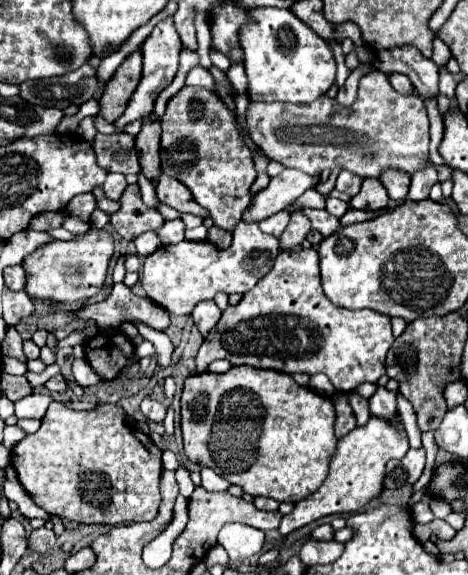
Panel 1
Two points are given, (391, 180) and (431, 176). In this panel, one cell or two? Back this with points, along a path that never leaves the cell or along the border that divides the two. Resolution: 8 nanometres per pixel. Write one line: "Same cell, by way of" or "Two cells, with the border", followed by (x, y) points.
Two cells, with the border (406, 199), (411, 184), (410, 176)

